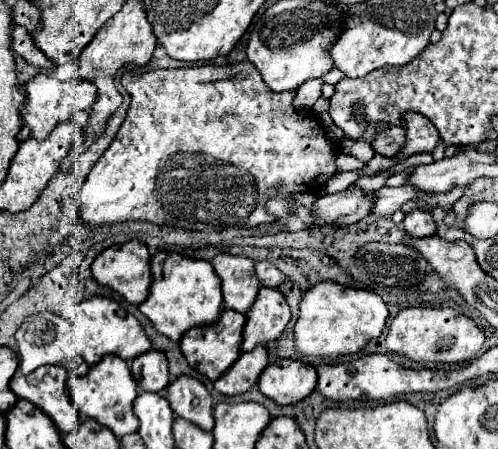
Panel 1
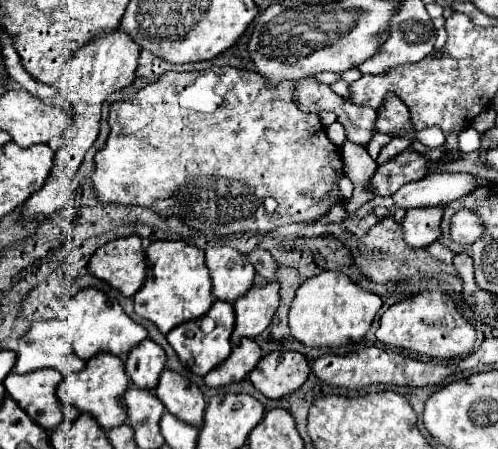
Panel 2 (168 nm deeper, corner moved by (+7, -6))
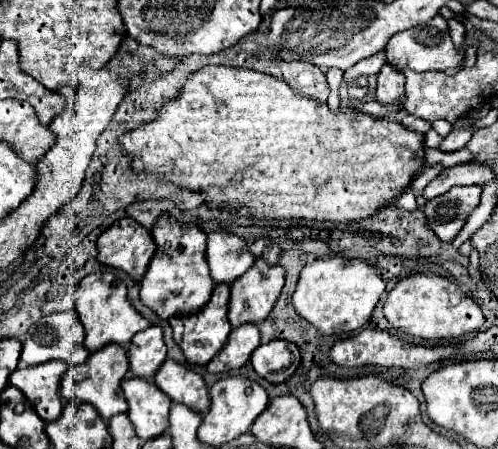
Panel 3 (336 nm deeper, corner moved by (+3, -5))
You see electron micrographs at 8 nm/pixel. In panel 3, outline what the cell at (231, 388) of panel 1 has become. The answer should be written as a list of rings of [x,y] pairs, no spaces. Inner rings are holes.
[[[239,325],[235,327],[225,347],[207,363],[209,373],[227,373],[231,369],[239,369],[247,363],[251,353],[259,347],[259,329],[255,325]]]

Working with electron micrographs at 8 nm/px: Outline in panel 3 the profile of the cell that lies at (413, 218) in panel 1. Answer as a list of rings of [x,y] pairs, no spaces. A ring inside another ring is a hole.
[[[481,185],[453,187],[447,193],[427,201],[425,215],[429,227],[441,237],[441,241],[453,241],[465,225],[471,211],[479,205]]]

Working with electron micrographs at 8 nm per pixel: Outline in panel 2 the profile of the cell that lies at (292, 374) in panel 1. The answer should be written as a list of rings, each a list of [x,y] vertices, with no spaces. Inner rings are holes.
[[[271,352],[261,358],[249,374],[255,390],[271,400],[279,400],[299,390],[309,378],[309,364],[299,352]]]

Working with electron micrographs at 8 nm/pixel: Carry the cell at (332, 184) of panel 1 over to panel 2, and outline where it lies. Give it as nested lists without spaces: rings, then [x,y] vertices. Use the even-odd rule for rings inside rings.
[[[385,98],[385,106],[381,108],[381,114],[377,116],[377,132],[389,134],[389,136],[407,136],[415,140],[415,126],[411,122],[411,114],[407,106],[399,98]]]

